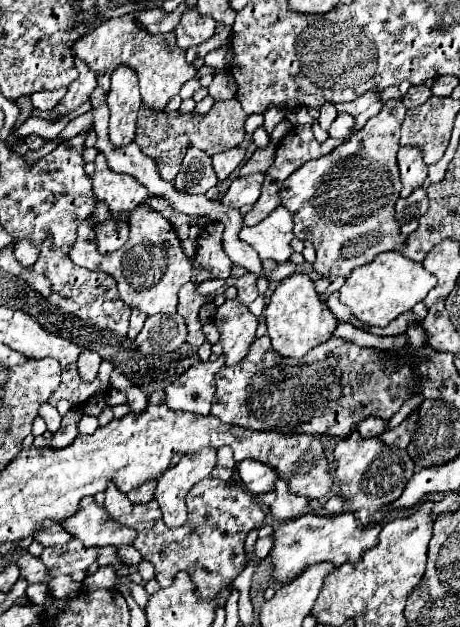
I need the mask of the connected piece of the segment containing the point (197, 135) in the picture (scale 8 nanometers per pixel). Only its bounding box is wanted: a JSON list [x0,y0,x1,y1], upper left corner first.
[136,99,248,181]

